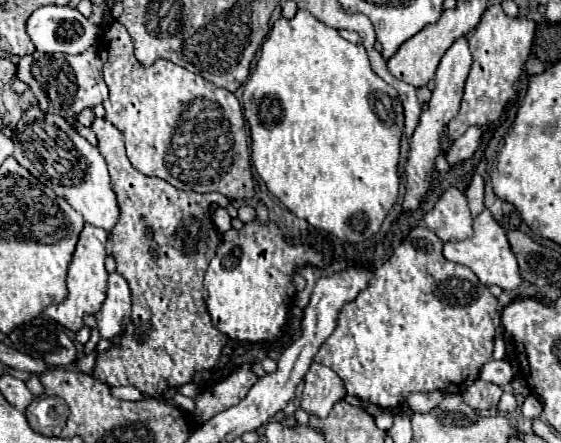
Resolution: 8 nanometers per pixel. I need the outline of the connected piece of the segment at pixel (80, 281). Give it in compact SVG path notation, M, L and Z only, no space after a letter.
M85 224L71 264L69 264L69 272L67 272L67 298L61 304L51 304L45 308L45 314L51 316L55 322L59 322L61 326L69 328L69 330L77 330L83 326L83 314L95 314L99 312L103 300L105 300L105 292L107 292L107 270L105 270L105 250L107 244L107 232L101 228L93 228L91 224Z

